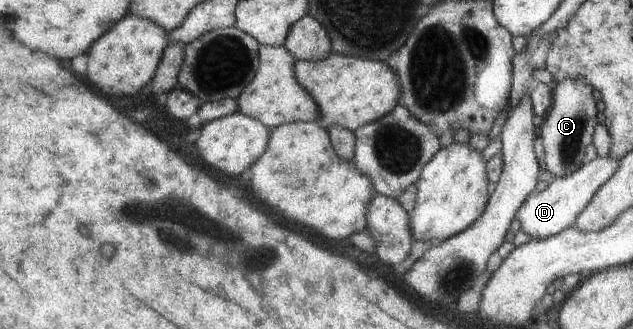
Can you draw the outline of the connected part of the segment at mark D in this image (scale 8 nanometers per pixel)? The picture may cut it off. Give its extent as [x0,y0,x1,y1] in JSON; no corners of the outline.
[515,157,617,240]

